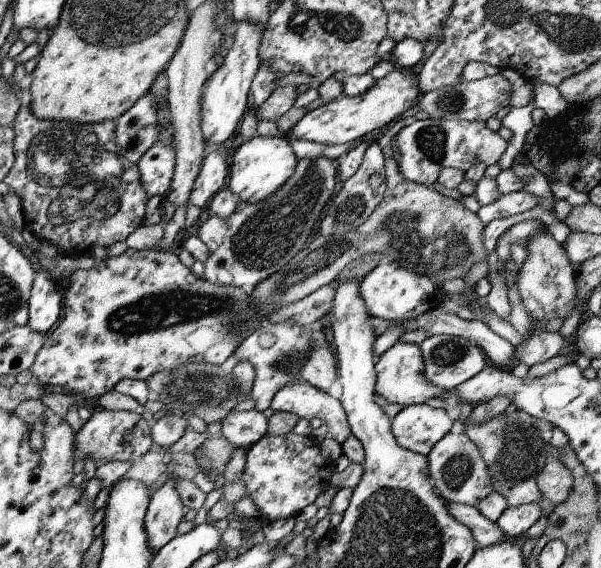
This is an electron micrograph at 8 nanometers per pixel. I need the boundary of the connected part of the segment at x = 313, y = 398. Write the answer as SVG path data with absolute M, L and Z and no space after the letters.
M309 383L287 384L272 398L270 407L275 413L293 413L299 418L319 418L326 422L329 437L343 444L352 435L345 410L339 399L329 396Z

